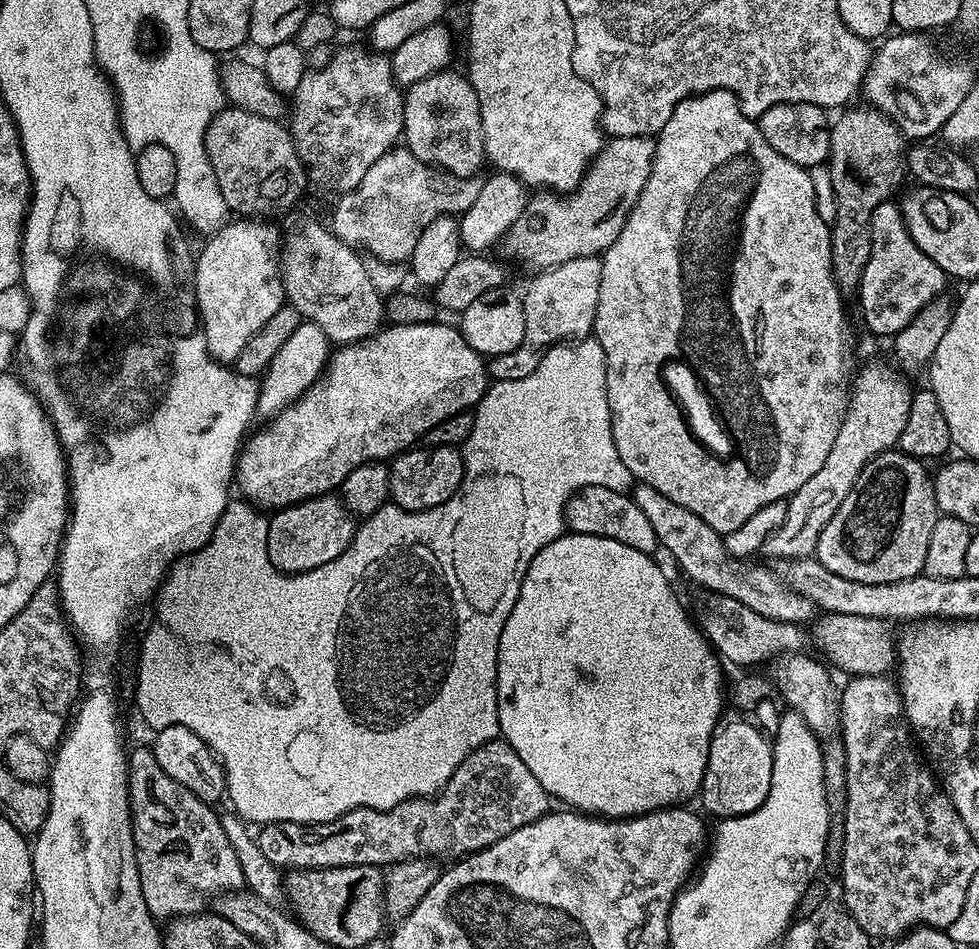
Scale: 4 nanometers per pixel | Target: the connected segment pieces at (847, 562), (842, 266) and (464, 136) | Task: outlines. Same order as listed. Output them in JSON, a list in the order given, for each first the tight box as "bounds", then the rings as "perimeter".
[{"bounds":[815,450,938,584],"perimeter":[[[889,450],[875,456],[864,467],[862,474],[858,474],[858,482],[854,482],[850,494],[846,494],[842,506],[834,510],[834,518],[826,522],[826,530],[822,530],[818,538],[815,559],[826,566],[826,570],[842,574],[842,578],[867,584],[893,584],[921,575],[930,543],[930,530],[934,530],[934,522],[938,519],[932,489],[933,477],[924,468],[925,465],[916,457],[899,450]]]},{"bounds":[826,107,906,290],"perimeter":[[[849,107],[849,112],[841,111],[840,117],[833,119],[830,124],[830,150],[826,167],[833,183],[834,202],[837,203],[837,213],[830,223],[832,234],[832,273],[836,285],[841,290],[859,289],[862,274],[866,270],[866,262],[870,258],[872,245],[872,215],[880,204],[889,199],[888,196],[900,184],[900,179],[906,176],[906,138],[900,133],[900,127],[891,118],[883,116],[877,108]]]},{"bounds":[402,70,485,178],"perimeter":[[[441,70],[407,85],[404,98],[404,130],[402,140],[406,147],[421,162],[439,170],[449,172],[452,178],[472,178],[480,167],[485,167],[484,135],[482,134],[482,114],[478,106],[478,94],[472,89],[467,75],[460,76],[453,70]]]}]

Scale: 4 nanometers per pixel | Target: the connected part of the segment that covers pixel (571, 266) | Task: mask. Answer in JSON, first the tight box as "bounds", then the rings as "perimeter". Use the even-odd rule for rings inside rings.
{"bounds":[487,256,601,381],"perimeter":[[[583,256],[571,259],[570,262],[562,263],[558,267],[543,269],[523,291],[523,313],[526,316],[526,334],[522,342],[514,350],[506,354],[491,357],[487,361],[488,375],[493,381],[518,381],[526,378],[537,369],[545,352],[549,348],[559,345],[565,340],[587,339],[592,333],[594,318],[597,314],[598,286],[601,284],[601,259],[595,256]]]}

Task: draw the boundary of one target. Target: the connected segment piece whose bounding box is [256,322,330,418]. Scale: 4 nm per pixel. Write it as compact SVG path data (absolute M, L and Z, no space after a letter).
M302 322L290 334L286 346L274 354L269 366L262 373L256 393L256 411L264 418L275 417L277 412L295 403L305 391L320 380L330 357L330 341L317 324Z

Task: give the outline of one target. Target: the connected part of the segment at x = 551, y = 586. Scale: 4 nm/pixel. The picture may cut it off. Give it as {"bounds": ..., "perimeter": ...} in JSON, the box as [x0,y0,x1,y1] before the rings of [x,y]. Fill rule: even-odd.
{"bounds":[496,532,726,821],"perimeter":[[[568,532],[567,534],[560,535],[554,542],[550,542],[542,550],[538,550],[534,562],[530,562],[530,566],[526,570],[526,578],[520,583],[518,602],[514,602],[514,610],[510,610],[510,618],[506,618],[506,626],[502,626],[502,638],[498,642],[496,697],[498,698],[500,736],[511,746],[514,754],[518,754],[518,758],[522,758],[522,762],[526,762],[530,774],[534,774],[534,778],[538,778],[538,782],[542,782],[542,786],[548,791],[549,797],[556,799],[557,796],[564,803],[561,805],[567,806],[569,809],[581,814],[591,814],[596,818],[625,821],[633,816],[642,816],[645,812],[659,812],[661,808],[670,808],[679,805],[681,802],[684,802],[687,796],[694,795],[695,797],[701,791],[704,770],[707,766],[708,747],[711,744],[713,732],[718,727],[718,721],[716,719],[720,716],[720,707],[723,706],[724,700],[726,704],[726,686],[724,690],[724,684],[720,681],[721,661],[718,659],[717,653],[710,647],[705,633],[701,629],[700,633],[692,625],[692,620],[688,617],[687,610],[680,605],[679,598],[672,593],[672,588],[668,585],[668,580],[664,577],[663,570],[652,559],[653,557],[649,553],[639,552],[630,546],[622,546],[622,542],[618,542],[614,538],[602,538],[601,536],[578,534],[577,532]]]}

